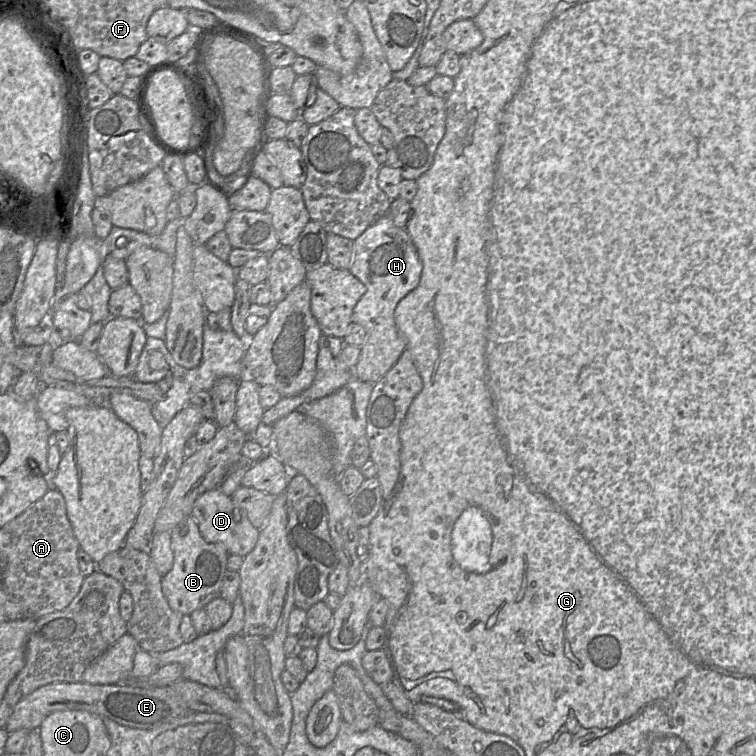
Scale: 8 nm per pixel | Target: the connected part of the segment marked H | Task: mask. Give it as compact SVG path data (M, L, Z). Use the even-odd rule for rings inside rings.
M386 214L353 241L349 271L366 287L352 314L352 322L363 326L367 333L353 373L363 382L376 383L407 349L406 339L395 324L394 311L398 302L418 286L422 262L406 228L397 227Z

